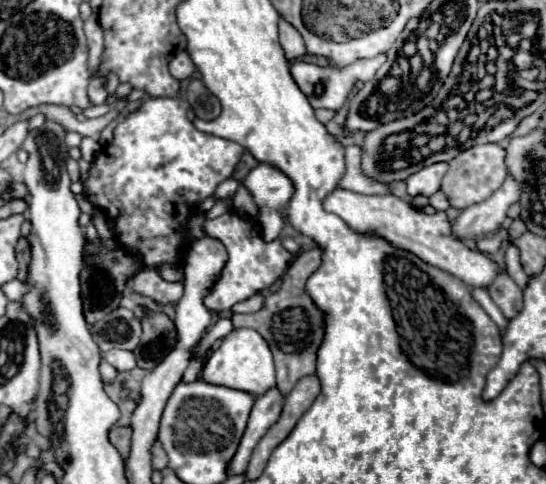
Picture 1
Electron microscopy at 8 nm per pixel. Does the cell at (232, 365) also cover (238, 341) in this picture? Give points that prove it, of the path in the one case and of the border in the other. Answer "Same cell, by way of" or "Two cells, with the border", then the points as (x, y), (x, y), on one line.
Same cell, by way of (230, 345)

